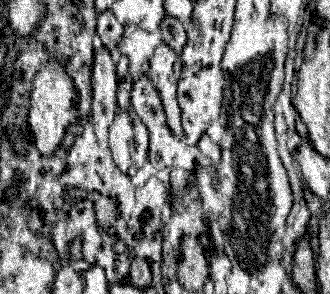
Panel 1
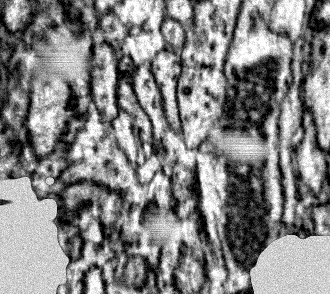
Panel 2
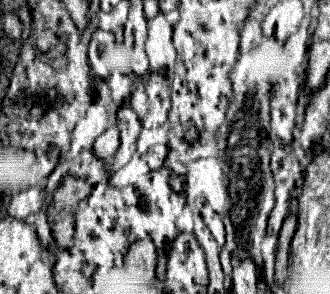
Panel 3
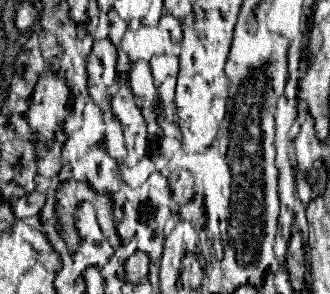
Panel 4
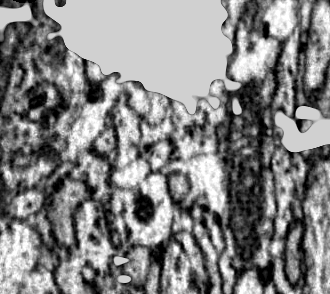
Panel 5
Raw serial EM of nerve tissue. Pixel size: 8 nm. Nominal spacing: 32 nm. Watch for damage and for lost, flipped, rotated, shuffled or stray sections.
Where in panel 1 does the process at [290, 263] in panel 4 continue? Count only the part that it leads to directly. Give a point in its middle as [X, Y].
[304, 264]

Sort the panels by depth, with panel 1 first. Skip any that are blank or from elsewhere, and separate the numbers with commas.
1, 2, 4, 5, 3

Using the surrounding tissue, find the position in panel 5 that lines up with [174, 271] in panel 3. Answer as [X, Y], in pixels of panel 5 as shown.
[168, 276]

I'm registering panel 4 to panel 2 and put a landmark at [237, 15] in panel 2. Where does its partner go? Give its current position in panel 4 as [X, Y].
[238, 13]

